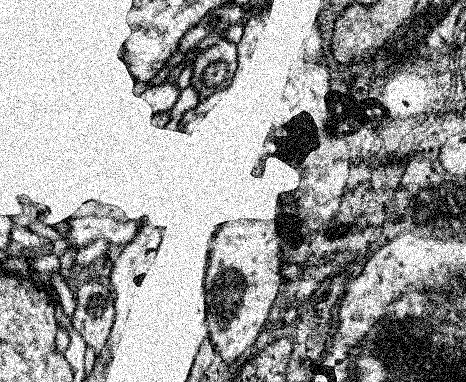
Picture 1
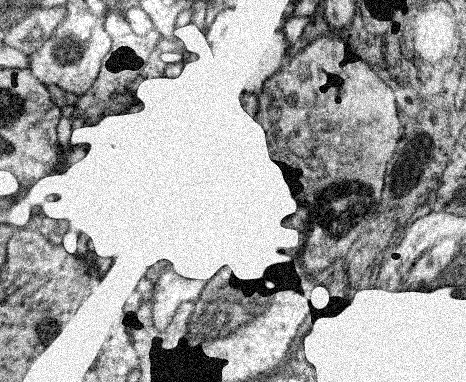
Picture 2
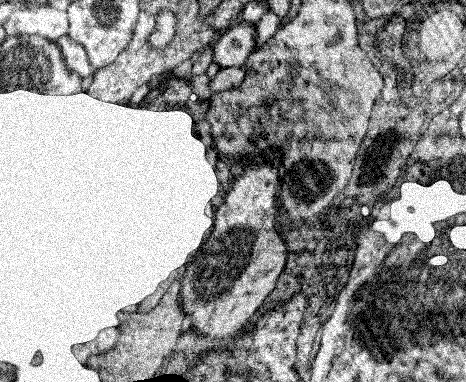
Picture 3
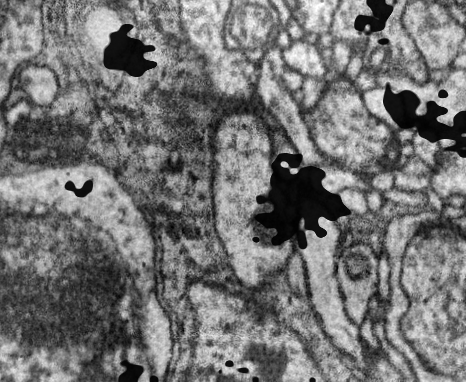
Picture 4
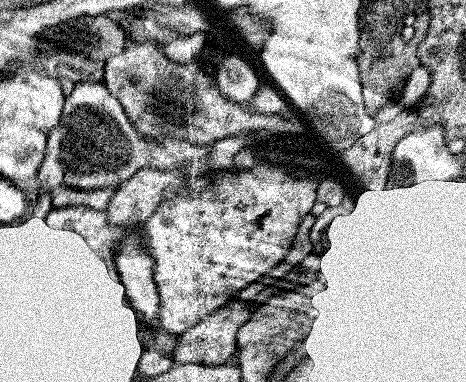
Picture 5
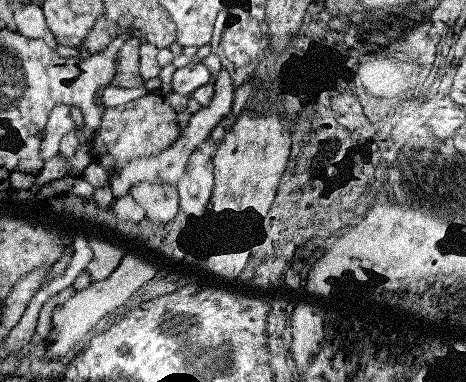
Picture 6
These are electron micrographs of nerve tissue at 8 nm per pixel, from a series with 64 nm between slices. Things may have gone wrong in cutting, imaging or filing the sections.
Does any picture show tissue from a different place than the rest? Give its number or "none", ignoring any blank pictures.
5

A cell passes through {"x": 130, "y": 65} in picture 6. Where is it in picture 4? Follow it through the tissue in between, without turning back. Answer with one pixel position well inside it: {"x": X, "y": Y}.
{"x": 366, "y": 80}

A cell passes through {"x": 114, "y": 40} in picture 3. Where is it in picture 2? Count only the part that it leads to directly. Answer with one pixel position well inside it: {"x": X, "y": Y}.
{"x": 72, "y": 58}

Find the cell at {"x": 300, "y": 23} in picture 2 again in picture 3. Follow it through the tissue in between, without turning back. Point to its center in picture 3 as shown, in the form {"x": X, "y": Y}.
{"x": 268, "y": 26}

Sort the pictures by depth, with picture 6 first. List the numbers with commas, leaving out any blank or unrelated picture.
6, 4, 1, 3, 2

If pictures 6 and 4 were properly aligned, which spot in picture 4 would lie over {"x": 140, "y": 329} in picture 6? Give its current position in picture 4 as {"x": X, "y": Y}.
{"x": 299, "y": 376}

